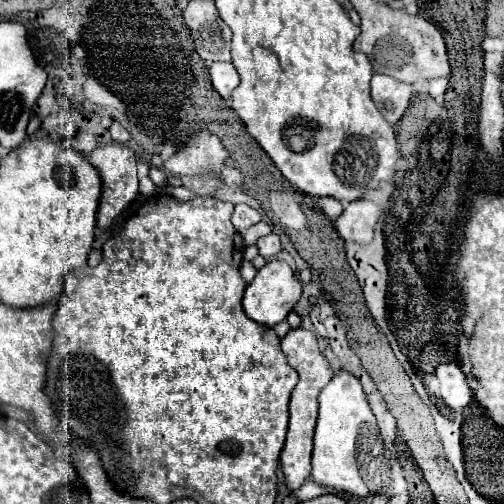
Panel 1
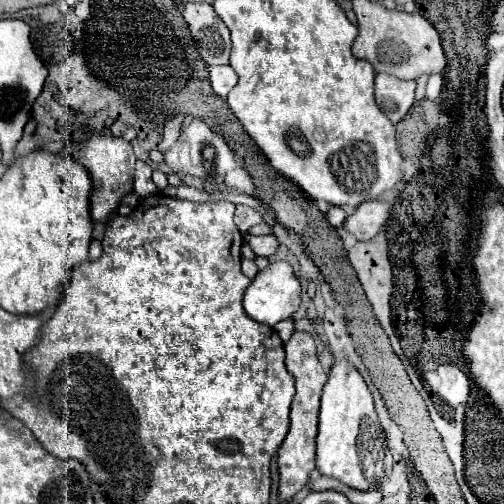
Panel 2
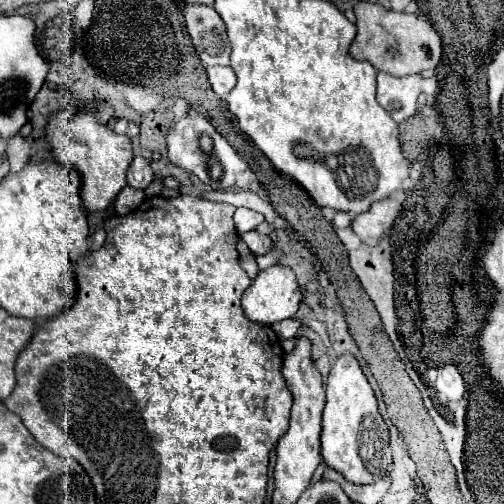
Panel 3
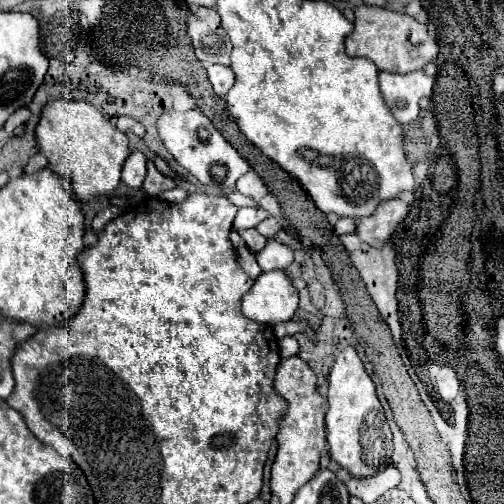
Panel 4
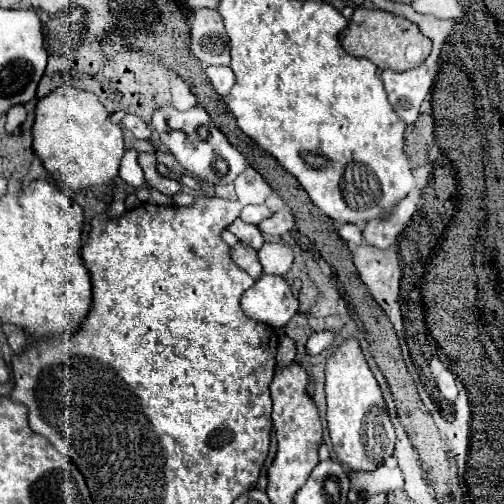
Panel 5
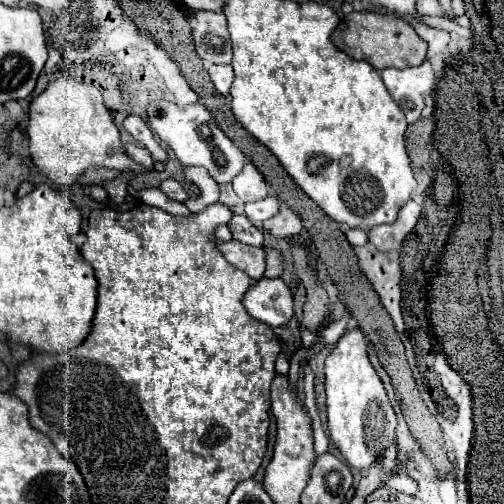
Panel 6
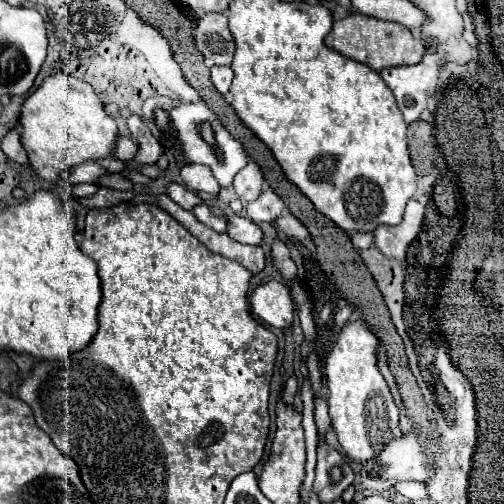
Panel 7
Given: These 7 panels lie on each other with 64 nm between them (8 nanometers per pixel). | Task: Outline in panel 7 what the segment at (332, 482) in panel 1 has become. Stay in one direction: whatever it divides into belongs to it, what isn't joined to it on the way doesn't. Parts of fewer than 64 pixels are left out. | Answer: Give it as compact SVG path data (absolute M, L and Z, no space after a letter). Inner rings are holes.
M350 320L344 324L344 328L338 334L338 342L334 344L328 360L326 360L326 378L328 378L328 406L330 406L330 418L334 432L340 440L340 446L352 460L366 462L382 452L382 448L394 438L394 430L398 426L398 406L394 404L394 398L390 394L390 388L384 380L384 376L378 372L378 338L368 330L364 320Z

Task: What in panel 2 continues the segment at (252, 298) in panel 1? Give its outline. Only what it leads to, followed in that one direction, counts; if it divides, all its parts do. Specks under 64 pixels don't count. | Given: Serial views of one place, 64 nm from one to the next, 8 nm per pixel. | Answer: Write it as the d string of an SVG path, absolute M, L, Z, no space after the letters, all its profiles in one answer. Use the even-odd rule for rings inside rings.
M270 262L268 268L260 270L252 284L246 288L244 294L244 310L246 314L260 322L260 324L268 324L274 326L280 320L292 318L292 314L298 310L300 306L300 280L294 276L294 270L288 262Z

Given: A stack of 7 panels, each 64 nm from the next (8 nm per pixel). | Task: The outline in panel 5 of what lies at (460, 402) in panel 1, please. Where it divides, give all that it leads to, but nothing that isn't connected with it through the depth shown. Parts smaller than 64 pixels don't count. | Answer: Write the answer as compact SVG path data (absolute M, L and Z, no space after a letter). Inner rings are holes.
M446 367L446 370L438 376L438 388L440 388L440 392L446 396L447 400L453 400L456 398L458 389L456 386L454 374L448 370Z

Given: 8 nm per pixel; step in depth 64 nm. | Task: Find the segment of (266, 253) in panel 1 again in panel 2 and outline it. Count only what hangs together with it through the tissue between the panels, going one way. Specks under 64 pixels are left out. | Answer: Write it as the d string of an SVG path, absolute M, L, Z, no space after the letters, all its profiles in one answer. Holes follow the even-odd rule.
M246 234L244 240L250 244L250 248L254 250L256 256L270 258L276 252L276 248L278 248L278 240L272 234L268 234L268 236L252 236L252 234Z

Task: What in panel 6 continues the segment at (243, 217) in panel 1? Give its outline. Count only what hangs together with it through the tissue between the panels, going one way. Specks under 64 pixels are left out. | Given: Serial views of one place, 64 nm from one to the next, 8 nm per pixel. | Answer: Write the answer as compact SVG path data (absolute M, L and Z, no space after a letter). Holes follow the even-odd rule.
M264 198L264 200L258 200L254 204L246 204L244 210L246 210L246 218L260 226L264 220L268 220L270 216L274 216L278 212L280 206L276 206L276 198Z

